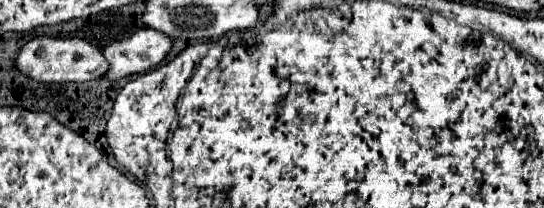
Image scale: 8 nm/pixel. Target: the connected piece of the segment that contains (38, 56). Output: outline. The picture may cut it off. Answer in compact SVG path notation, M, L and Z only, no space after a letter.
M34 38L16 56L16 68L38 82L88 82L102 78L110 64L102 48L80 38Z

